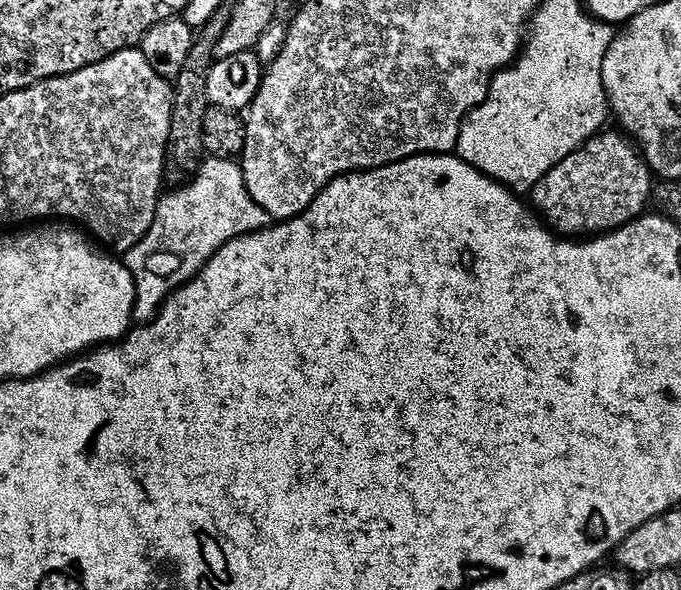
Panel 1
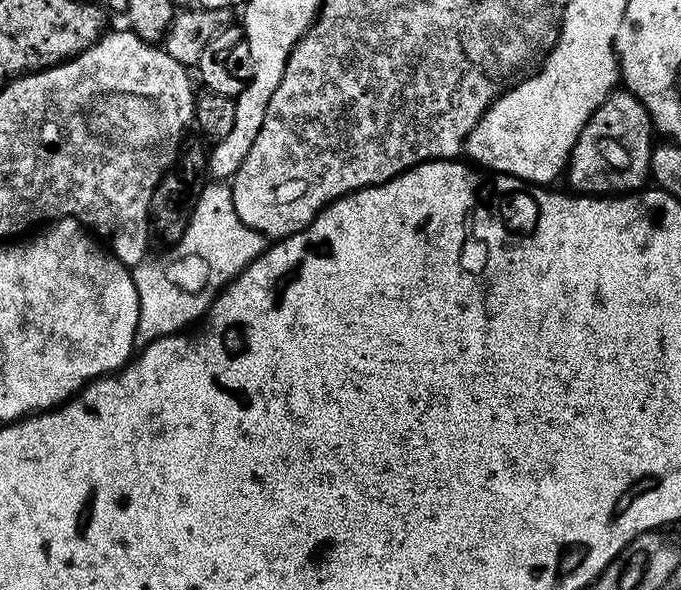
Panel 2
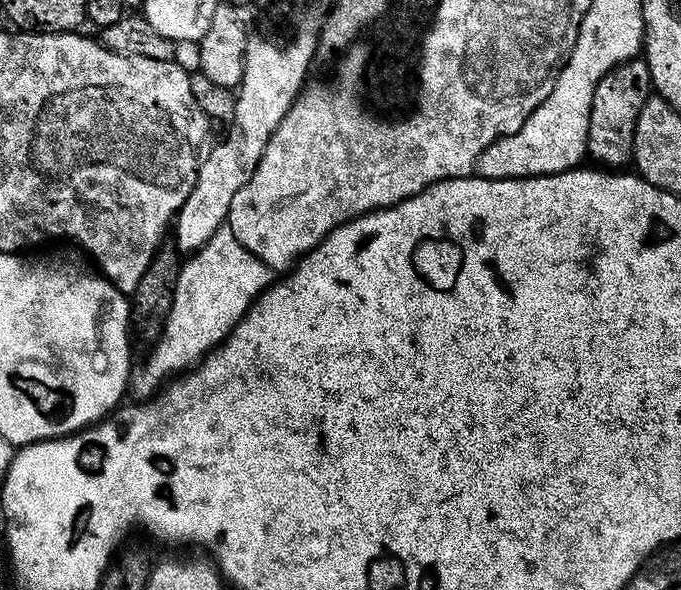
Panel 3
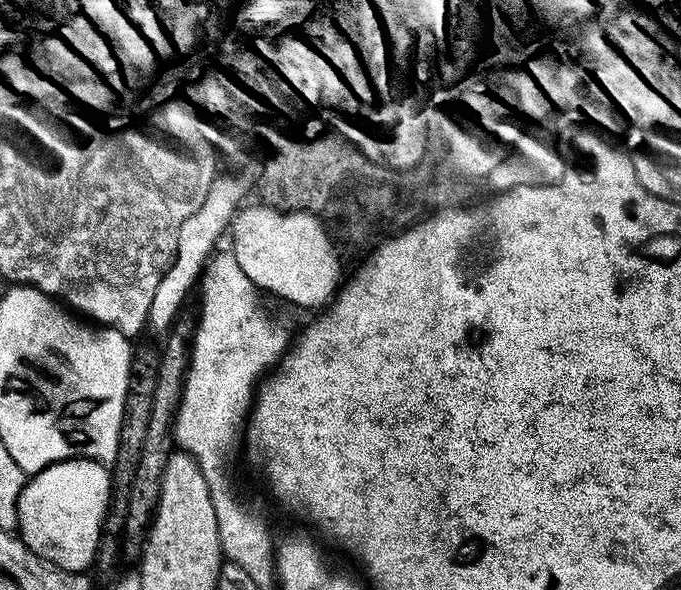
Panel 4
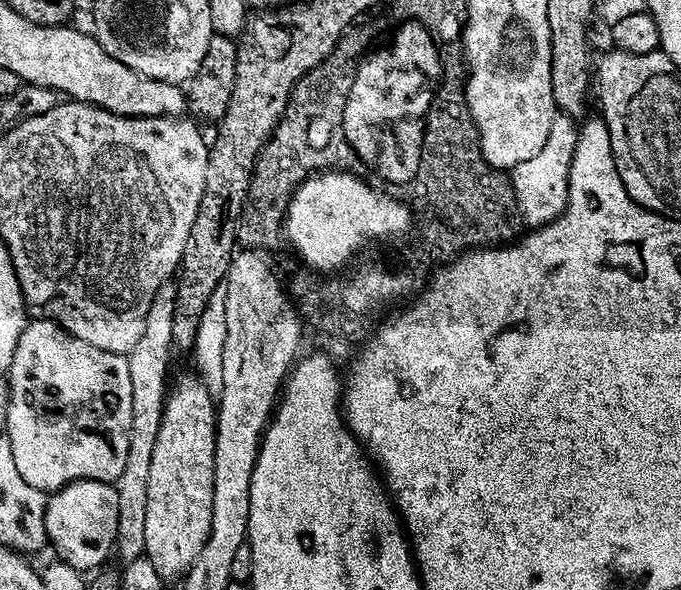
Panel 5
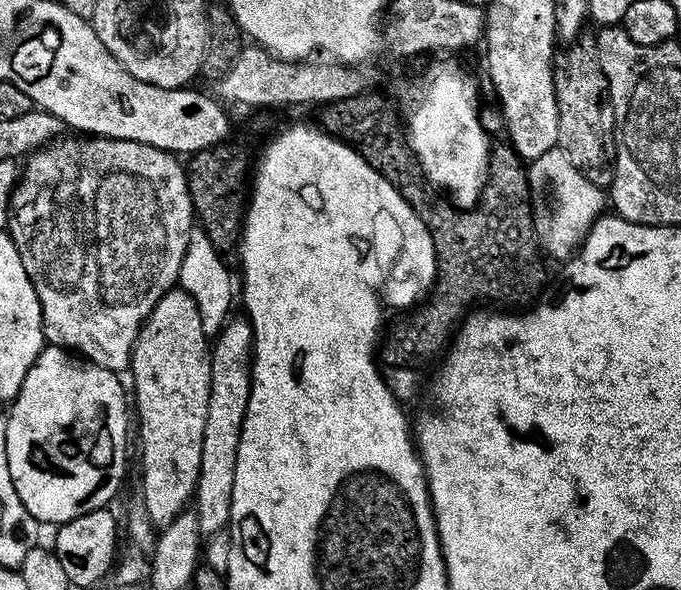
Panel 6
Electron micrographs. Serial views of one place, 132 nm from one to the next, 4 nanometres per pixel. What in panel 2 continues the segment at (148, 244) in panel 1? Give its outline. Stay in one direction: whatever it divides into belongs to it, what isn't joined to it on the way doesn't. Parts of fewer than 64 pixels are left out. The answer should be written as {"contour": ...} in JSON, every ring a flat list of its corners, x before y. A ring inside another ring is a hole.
{"contour":[[208,182,199,189,196,205,192,208,190,222,180,238,174,241,165,252,149,254,144,261,131,269,132,281,138,294,138,326,136,327,136,343,143,346,154,342,163,336,175,336,183,333,187,324,192,324,207,313,208,308,216,296,224,289,236,275,250,262,254,262,268,247,270,241,267,236,259,232,252,232,238,218,234,210,232,189,224,182]]}

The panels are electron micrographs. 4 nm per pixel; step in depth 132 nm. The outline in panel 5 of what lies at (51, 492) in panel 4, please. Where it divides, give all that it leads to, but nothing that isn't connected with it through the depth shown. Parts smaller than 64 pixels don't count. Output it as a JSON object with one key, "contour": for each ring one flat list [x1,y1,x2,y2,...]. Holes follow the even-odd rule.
{"contour":[[75,480,73,484,68,484,66,487,61,488,53,493,51,493,50,499,47,501,46,507,44,509,44,530,48,535,47,543,49,545,53,544,56,547,56,552,61,561,65,564,69,564,70,567,76,569,77,572,81,574,91,573,93,570,99,569,104,559,113,553,114,541,116,538,116,489,111,483,102,480]]}

